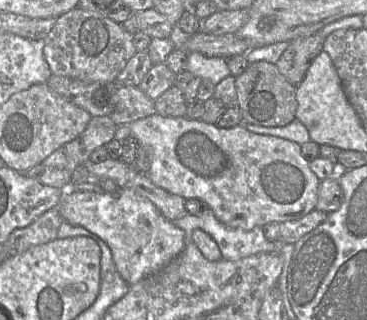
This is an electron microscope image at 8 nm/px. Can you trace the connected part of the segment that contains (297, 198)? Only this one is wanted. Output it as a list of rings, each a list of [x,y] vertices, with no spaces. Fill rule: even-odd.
[[[151,116],[117,125],[114,138],[135,139],[150,150],[149,179],[184,199],[202,200],[231,228],[251,230],[271,222],[300,219],[315,210],[320,180],[295,142],[253,133],[244,126],[220,128],[200,119]]]

